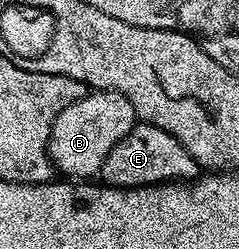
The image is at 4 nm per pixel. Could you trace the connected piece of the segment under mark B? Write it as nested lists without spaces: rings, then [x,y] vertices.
[[[91,91],[86,97],[65,107],[53,123],[53,131],[47,144],[47,153],[51,156],[52,166],[59,169],[67,179],[91,179],[98,174],[105,155],[117,147],[125,135],[137,123],[135,108],[125,95],[114,91]]]

